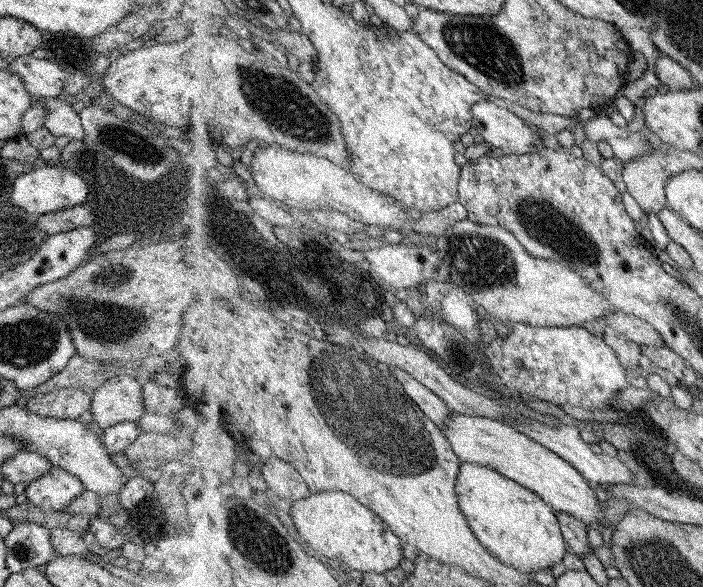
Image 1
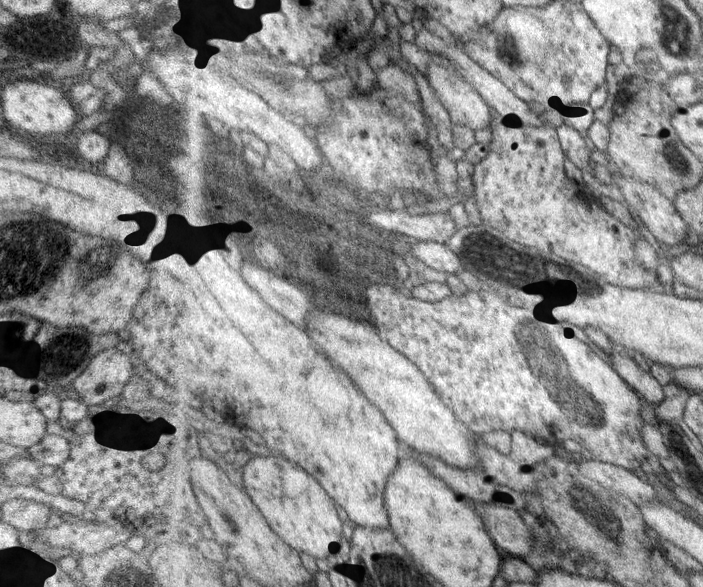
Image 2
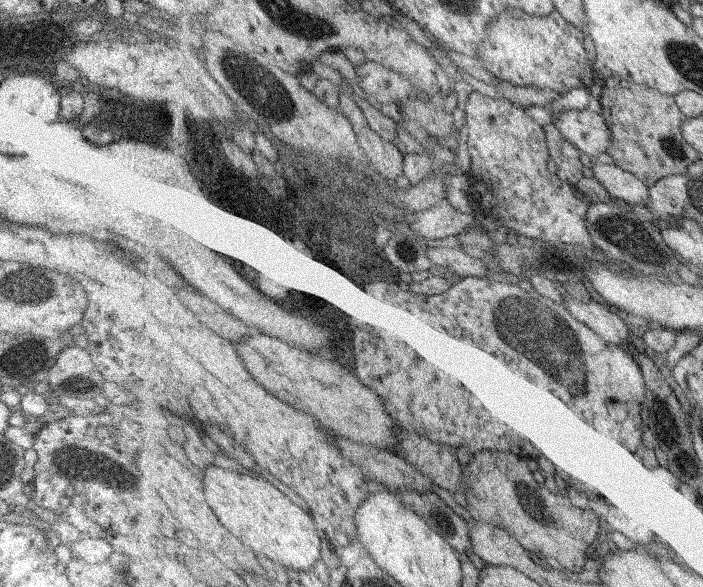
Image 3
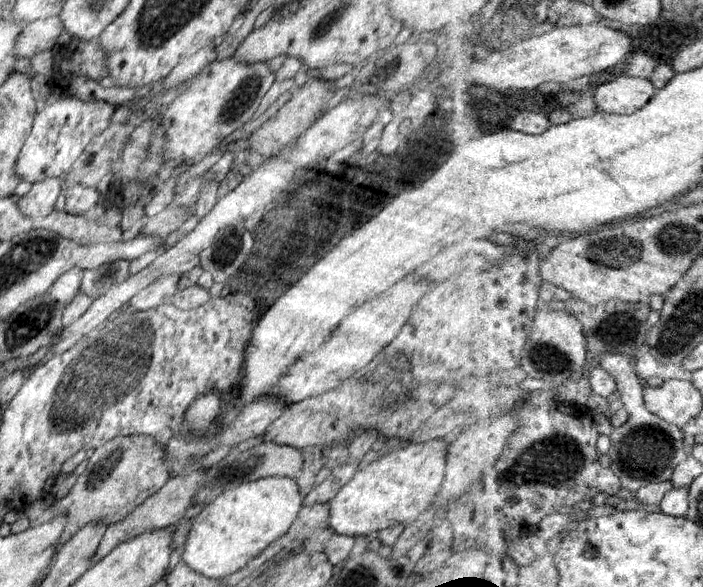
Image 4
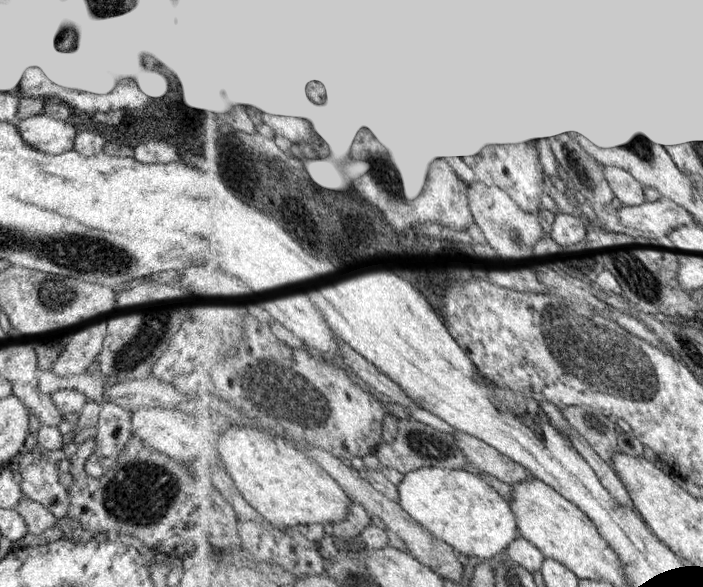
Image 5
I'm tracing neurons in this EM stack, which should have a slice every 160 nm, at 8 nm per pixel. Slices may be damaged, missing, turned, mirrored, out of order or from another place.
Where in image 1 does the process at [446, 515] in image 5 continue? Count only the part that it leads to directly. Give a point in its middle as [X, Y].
[515, 523]

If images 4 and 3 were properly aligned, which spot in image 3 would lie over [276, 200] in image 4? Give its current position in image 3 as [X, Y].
[362, 211]

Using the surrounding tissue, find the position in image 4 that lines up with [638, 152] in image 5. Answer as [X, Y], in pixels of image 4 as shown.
[32, 158]

